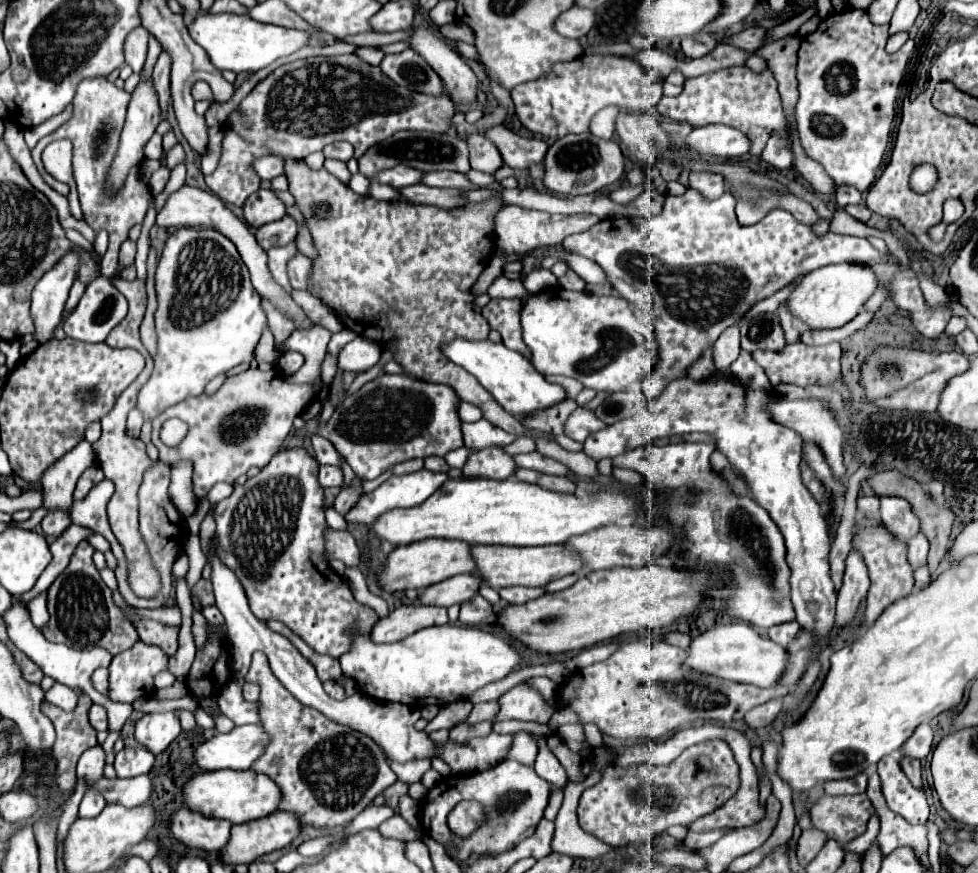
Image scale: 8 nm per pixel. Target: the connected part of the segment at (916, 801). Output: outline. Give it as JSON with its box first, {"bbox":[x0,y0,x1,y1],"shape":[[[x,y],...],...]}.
{"bbox":[878,755,928,823],"shape":[[[886,755],[886,759],[878,763],[878,775],[886,803],[894,813],[902,815],[910,823],[924,823],[928,819],[928,803],[924,791],[910,783],[894,755]]]}

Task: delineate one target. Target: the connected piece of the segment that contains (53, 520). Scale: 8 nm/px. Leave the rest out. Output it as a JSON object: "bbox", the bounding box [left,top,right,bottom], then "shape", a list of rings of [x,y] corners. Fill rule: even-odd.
{"bbox":[42,511,72,537],"shape":[[[54,511],[42,519],[42,531],[44,535],[50,535],[50,537],[60,537],[70,525],[72,525],[72,519],[64,511]]]}

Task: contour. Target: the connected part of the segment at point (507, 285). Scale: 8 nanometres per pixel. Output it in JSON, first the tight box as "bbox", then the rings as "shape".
{"bbox":[488,275,530,299],"shape":[[[500,275],[489,287],[488,295],[492,299],[514,299],[526,297],[530,293],[524,289],[522,281],[512,281],[506,275]]]}

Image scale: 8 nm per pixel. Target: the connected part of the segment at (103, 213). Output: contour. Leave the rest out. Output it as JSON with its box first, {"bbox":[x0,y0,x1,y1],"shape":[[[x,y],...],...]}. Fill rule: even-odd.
{"bbox":[32,77,150,277],"shape":[[[94,77],[94,79],[84,79],[78,85],[76,97],[72,101],[74,105],[74,115],[68,123],[64,123],[62,127],[58,127],[52,135],[44,137],[38,141],[38,145],[32,149],[32,159],[42,175],[42,179],[60,195],[66,195],[66,187],[62,183],[58,183],[56,179],[52,179],[46,169],[42,167],[40,161],[40,153],[42,149],[56,141],[56,139],[64,139],[68,137],[73,147],[72,170],[73,177],[76,181],[78,197],[83,211],[83,220],[95,231],[104,229],[110,235],[110,245],[106,251],[106,255],[102,257],[102,275],[104,277],[116,277],[118,275],[118,251],[120,245],[128,239],[128,231],[136,225],[142,223],[146,211],[148,211],[148,201],[150,201],[150,193],[148,189],[140,183],[140,173],[132,171],[130,179],[126,179],[126,187],[116,193],[113,197],[106,195],[106,167],[110,167],[110,159],[114,157],[114,151],[118,147],[118,135],[122,131],[122,123],[126,117],[126,105],[130,101],[130,93],[126,93],[124,89],[118,89],[114,83],[106,81],[106,77]]]}

